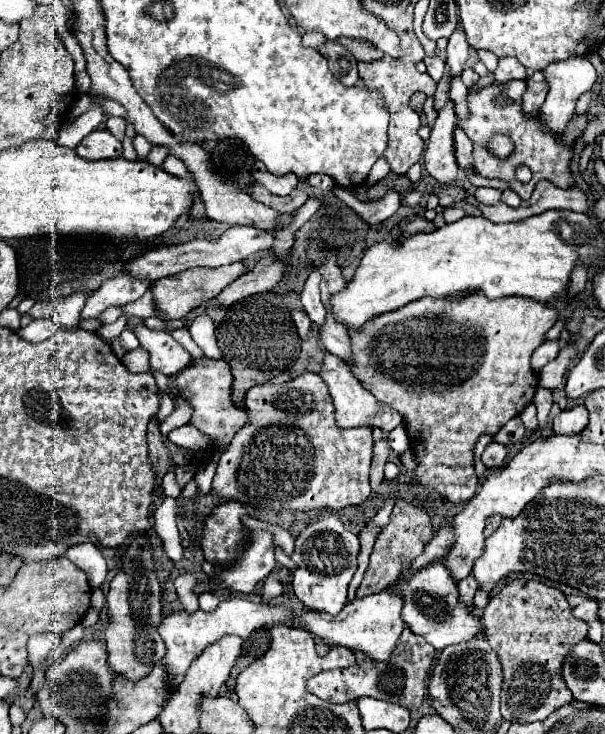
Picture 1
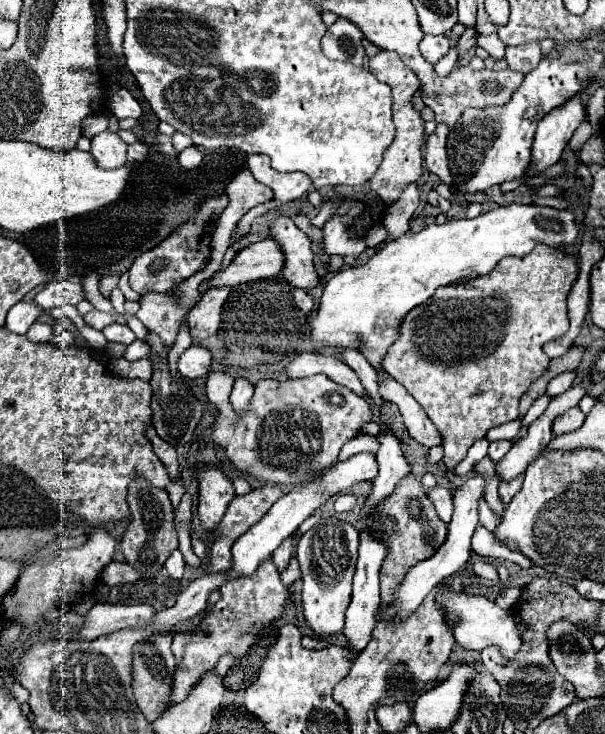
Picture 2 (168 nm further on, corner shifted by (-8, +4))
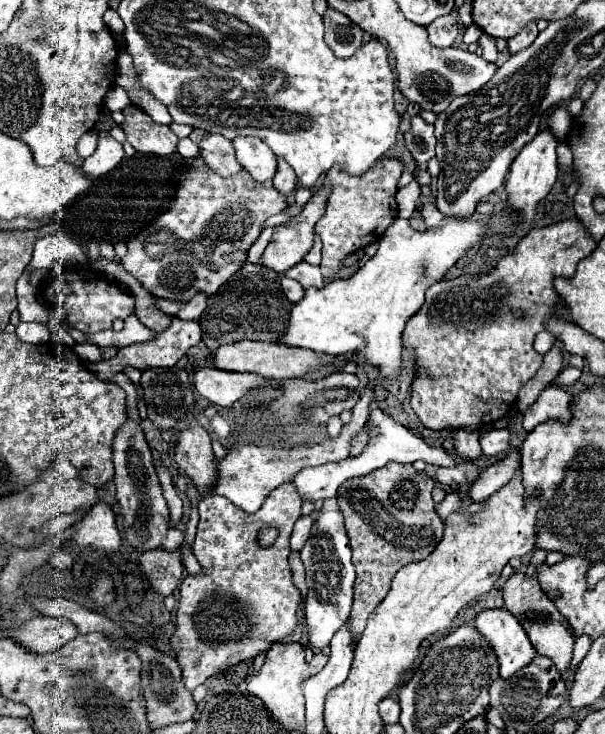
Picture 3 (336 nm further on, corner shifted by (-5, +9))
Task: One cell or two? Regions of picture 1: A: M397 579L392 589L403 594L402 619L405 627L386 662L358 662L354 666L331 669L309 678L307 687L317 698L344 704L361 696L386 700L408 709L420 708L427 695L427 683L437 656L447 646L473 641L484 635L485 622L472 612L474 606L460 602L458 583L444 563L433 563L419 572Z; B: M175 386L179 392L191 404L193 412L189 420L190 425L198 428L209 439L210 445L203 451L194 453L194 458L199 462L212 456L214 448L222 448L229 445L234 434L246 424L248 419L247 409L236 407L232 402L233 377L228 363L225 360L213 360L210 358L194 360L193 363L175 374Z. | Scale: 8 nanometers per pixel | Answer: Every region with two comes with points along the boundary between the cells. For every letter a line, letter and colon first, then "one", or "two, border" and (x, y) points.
A: two, border (405, 625), (421, 635), (438, 653)
B: one

